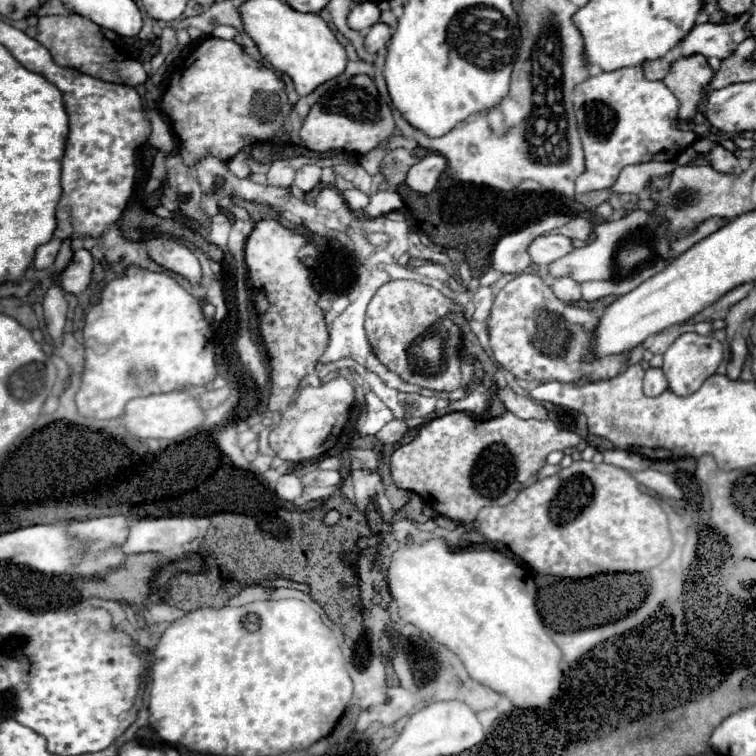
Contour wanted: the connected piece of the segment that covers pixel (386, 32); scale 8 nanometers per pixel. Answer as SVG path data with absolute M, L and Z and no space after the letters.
M384 23L372 25L372 27L368 29L368 33L366 33L366 39L364 39L366 51L368 51L368 53L378 53L382 47L388 45L390 37L392 37L392 29L390 29L388 25L384 25Z

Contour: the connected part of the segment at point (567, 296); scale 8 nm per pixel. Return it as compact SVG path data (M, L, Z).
M562 277L562 279L554 279L552 281L552 291L558 299L566 301L566 303L576 303L582 299L582 293L580 293L580 285L570 279L570 277Z

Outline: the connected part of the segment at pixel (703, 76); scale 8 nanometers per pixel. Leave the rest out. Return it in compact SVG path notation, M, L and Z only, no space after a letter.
M704 55L682 57L672 63L664 83L680 101L680 119L694 119L694 115L700 111L704 89L708 87L712 77L714 73Z

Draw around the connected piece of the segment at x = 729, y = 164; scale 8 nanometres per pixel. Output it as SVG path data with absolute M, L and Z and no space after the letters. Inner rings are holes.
M720 145L714 147L706 157L710 159L710 163L712 163L712 167L716 171L722 171L722 173L740 173L742 171L740 169L740 161Z

